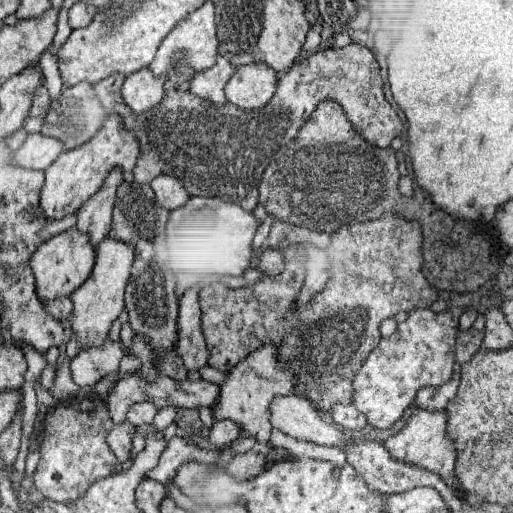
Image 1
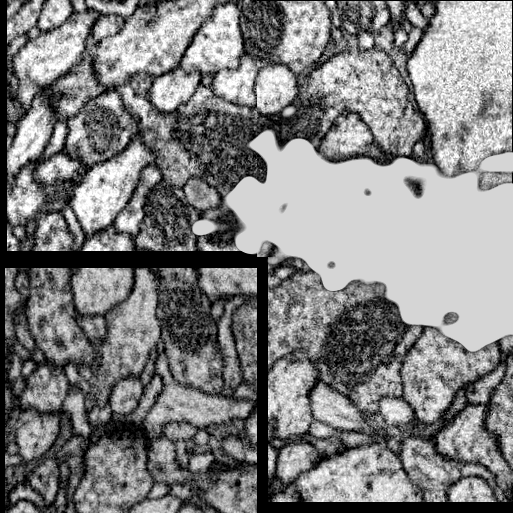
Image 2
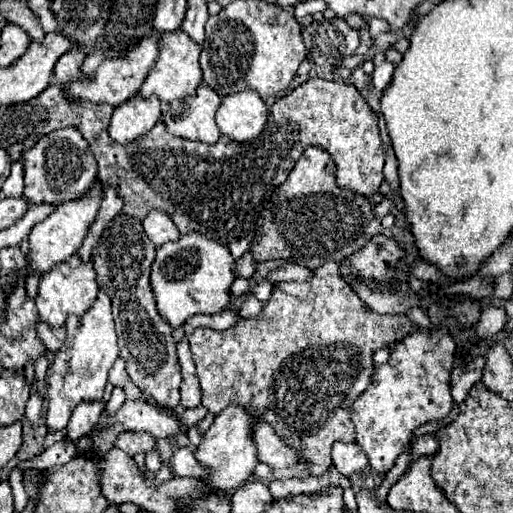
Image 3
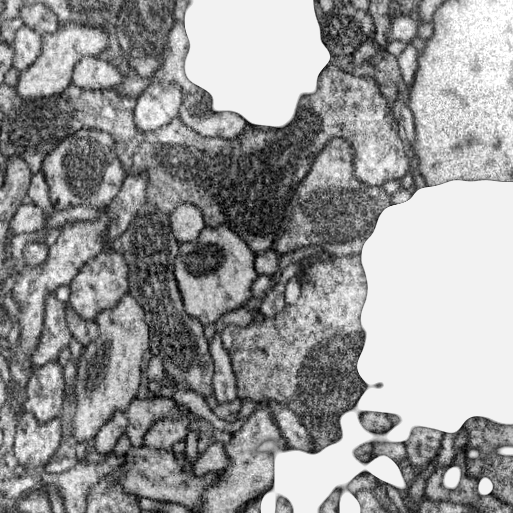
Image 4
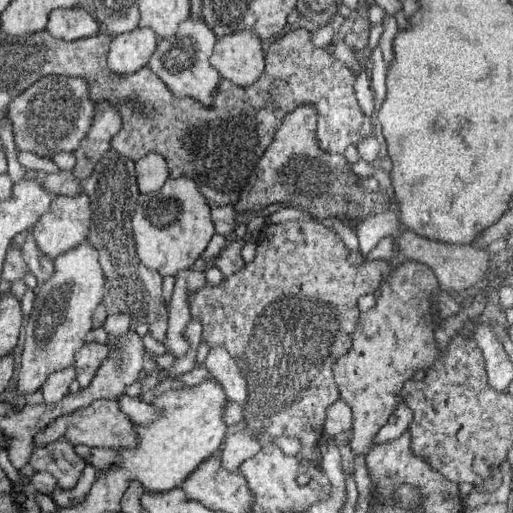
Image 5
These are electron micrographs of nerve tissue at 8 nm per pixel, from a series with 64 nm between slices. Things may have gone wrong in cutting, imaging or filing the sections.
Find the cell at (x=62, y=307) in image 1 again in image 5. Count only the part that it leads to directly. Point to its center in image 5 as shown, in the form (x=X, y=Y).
(x=42, y=269)

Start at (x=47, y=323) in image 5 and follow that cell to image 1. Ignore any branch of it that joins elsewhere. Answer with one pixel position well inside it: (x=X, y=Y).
(x=98, y=303)

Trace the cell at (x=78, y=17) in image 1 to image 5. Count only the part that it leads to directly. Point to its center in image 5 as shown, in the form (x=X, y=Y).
(x=69, y=23)

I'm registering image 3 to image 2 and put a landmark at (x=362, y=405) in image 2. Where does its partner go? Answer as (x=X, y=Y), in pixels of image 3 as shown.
(x=314, y=447)

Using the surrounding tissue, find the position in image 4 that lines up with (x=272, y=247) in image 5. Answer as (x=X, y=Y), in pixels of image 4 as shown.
(x=311, y=288)

